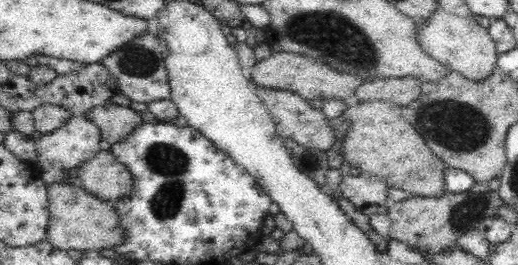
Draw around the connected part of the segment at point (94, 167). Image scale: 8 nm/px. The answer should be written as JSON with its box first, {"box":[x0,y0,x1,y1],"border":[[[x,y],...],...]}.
{"box":[75,151,133,202],"border":[[[100,151],[75,172],[81,188],[107,202],[131,194],[133,179],[130,172],[109,151]]]}

